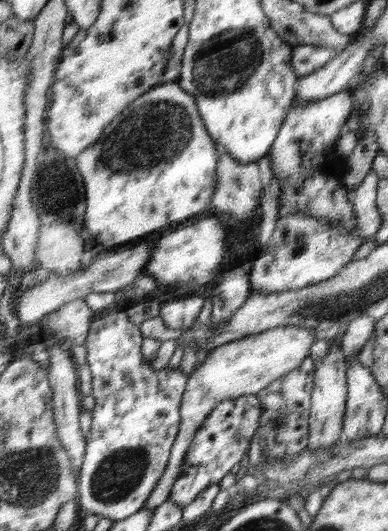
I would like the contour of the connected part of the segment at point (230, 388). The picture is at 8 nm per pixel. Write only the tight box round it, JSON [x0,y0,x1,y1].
[144,325,316,509]

